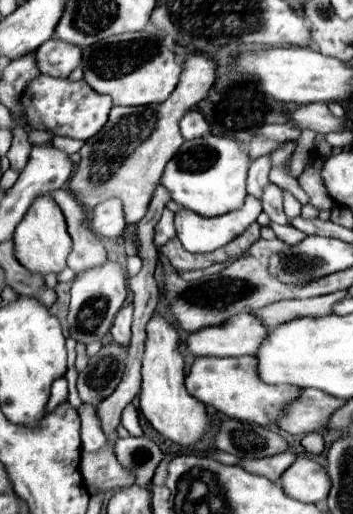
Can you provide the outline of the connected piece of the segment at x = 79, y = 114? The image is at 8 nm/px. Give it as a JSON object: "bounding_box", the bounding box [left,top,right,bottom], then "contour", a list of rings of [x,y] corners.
{"bounding_box":[22,75,112,139],"contour":[[[38,75],[32,79],[22,97],[22,115],[26,117],[26,125],[30,129],[42,129],[50,131],[52,135],[62,135],[62,137],[72,137],[72,139],[90,139],[96,135],[112,109],[112,99],[108,95],[96,93],[90,85],[80,81],[70,81],[70,79],[60,79],[60,77],[50,77],[50,75]]]}

